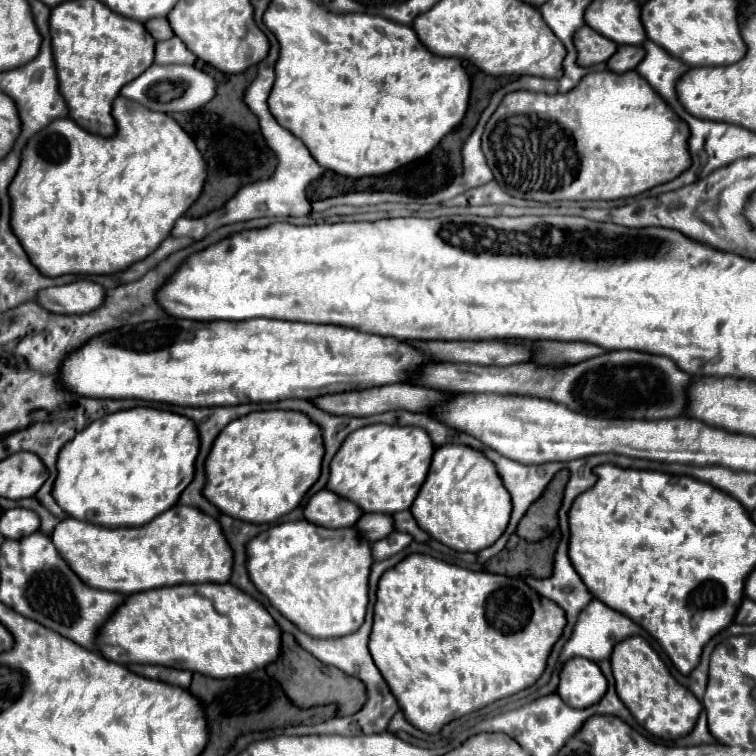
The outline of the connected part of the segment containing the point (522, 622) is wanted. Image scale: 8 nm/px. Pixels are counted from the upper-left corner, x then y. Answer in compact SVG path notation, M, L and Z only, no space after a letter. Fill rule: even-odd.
M412 553L406 559L402 559L398 565L394 565L392 569L384 571L384 575L378 581L378 591L376 591L376 605L374 605L374 627L370 633L370 641L368 641L368 649L374 657L376 667L380 669L382 677L386 679L390 691L394 693L400 709L406 715L406 721L412 723L416 729L424 731L424 733L438 733L442 729L442 725L446 725L452 719L458 719L466 713L472 713L476 709L482 709L498 699L504 699L508 695L514 695L530 685L534 685L540 675L546 669L546 661L548 655L554 647L554 643L560 639L562 629L566 625L566 617L564 611L560 607L556 607L552 601L540 597L534 589L530 589L522 579L512 579L512 577L502 577L502 575L494 575L494 573L476 573L470 569L462 569L444 561L438 561L430 555L422 555L422 553Z

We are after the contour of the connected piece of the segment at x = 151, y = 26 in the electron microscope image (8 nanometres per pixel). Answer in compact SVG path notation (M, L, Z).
M148 19L148 21L144 23L144 27L146 27L146 31L148 31L156 41L164 41L164 39L170 39L170 37L174 35L166 19Z

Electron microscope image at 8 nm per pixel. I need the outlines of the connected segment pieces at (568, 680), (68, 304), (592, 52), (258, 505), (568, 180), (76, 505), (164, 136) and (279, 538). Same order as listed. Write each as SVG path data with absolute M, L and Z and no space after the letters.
M574 657L572 661L566 661L560 671L558 695L566 705L584 709L600 701L600 697L606 693L606 685L606 677L596 663Z
M80 279L60 287L42 289L36 303L50 313L90 313L104 301L104 289L98 283Z
M584 25L574 33L574 47L578 51L576 63L580 67L590 67L590 65L608 61L608 57L612 57L618 45L606 39L604 35L600 35L598 31L590 29L588 25Z
M254 411L228 423L206 457L206 483L202 495L222 513L246 523L272 523L296 509L304 493L318 481L324 457L320 427L300 411Z
M594 71L582 77L582 81L568 93L534 93L534 91L514 91L504 95L502 103L494 111L494 115L488 119L484 135L482 135L482 151L488 161L488 167L494 173L494 181L512 197L522 197L522 199L534 199L542 203L552 203L552 201L592 201L592 199L622 199L622 197L634 197L642 191L648 191L656 185L662 185L674 177L678 177L688 165L690 165L690 153L688 153L688 139L690 131L688 125L662 101L662 97L652 91L652 87L636 73L612 73L612 71Z
M134 407L82 429L60 451L52 497L74 519L100 527L140 527L168 511L194 477L198 453L192 421L170 411Z
M122 96L116 97L114 105L112 105L112 117L116 121L116 133L112 137L100 137L100 135L92 135L88 131L84 131L82 127L78 127L72 119L64 117L64 119L54 119L48 127L40 129L34 137L28 139L26 147L22 149L22 159L20 159L20 167L8 187L8 195L10 195L10 227L16 231L16 237L20 241L20 245L24 247L24 251L28 253L30 263L46 277L58 277L58 275L66 275L66 273L86 273L86 275L108 275L108 273L118 273L126 267L130 267L132 263L144 259L146 255L150 255L162 239L166 239L170 235L170 229L174 227L174 221L178 217L182 217L182 213L198 199L202 185L204 185L204 159L200 157L200 151L196 149L196 143L192 141L192 137L188 137L188 133L184 133L178 123L168 117L166 113L156 113L150 111L138 103L132 103Z
M292 521L274 525L246 545L246 569L254 583L254 587L270 601L270 605L280 611L288 621L292 621L302 633L328 639L328 637L344 637L354 633L364 623L366 605L368 605L368 575L372 565L370 543L360 541L356 537L356 529L324 529L312 525L308 521Z

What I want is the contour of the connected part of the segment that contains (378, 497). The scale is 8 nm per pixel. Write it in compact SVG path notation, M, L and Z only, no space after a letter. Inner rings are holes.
M366 425L356 429L330 461L330 479L326 489L356 503L364 513L388 513L410 509L418 489L422 487L434 445L420 427L398 425Z

